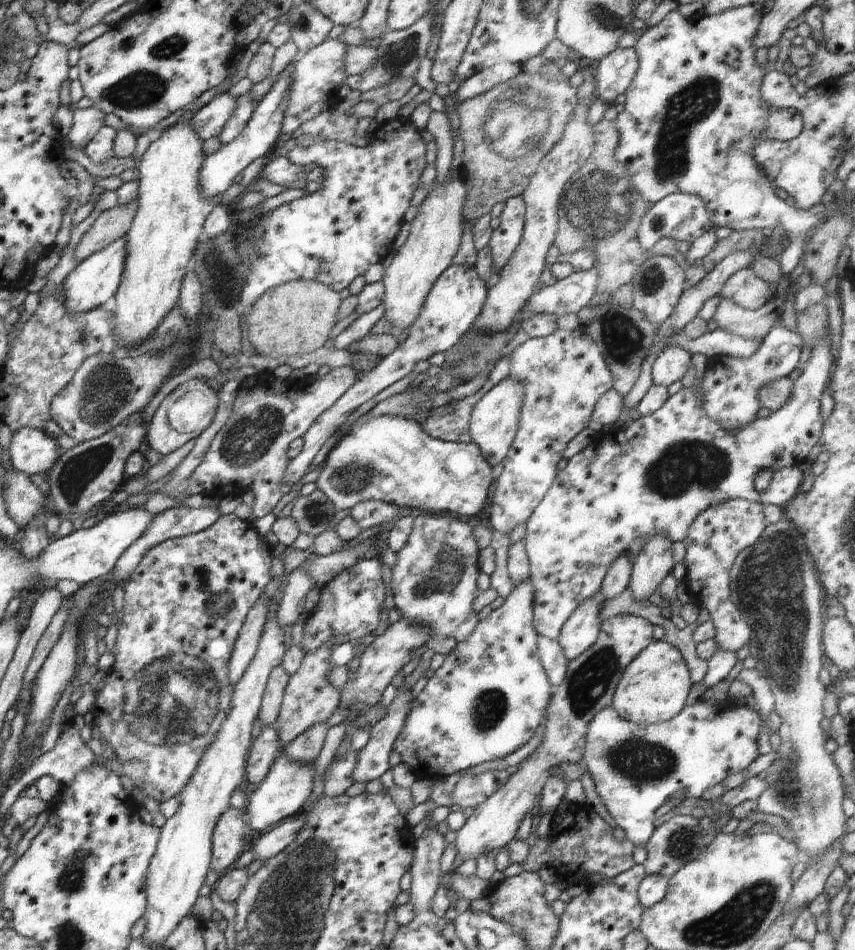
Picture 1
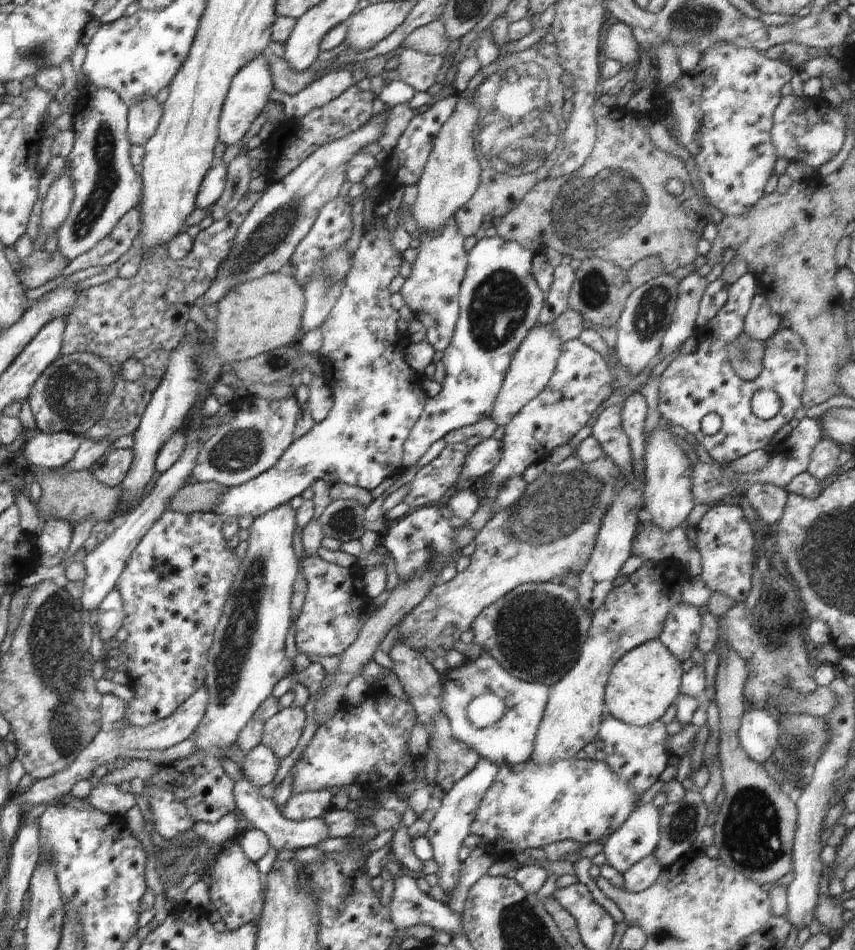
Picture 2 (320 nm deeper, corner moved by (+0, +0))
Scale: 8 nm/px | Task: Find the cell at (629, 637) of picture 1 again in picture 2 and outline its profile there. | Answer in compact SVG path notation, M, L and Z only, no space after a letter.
M646 559L622 586L614 588L606 596L600 610L592 616L589 634L578 661L550 687L530 762L544 766L556 760L570 760L587 744L595 741L606 716L604 712L607 712L605 688L612 668L630 650L660 637L670 610L682 601L682 587L690 579L687 568L676 561L658 563Z

